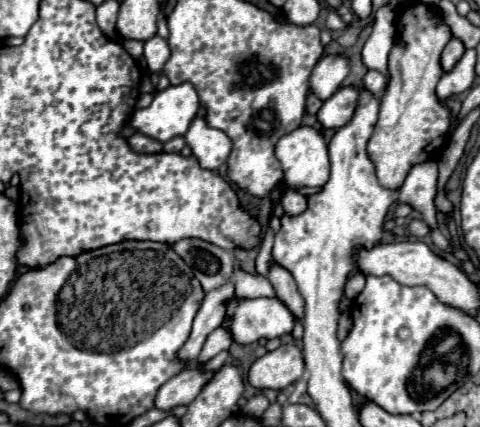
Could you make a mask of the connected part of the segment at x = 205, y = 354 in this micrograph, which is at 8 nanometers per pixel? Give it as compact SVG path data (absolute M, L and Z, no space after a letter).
M222 325L222 327L218 327L216 331L212 331L212 333L208 335L208 339L206 339L206 343L204 343L204 347L202 347L196 363L200 363L200 365L208 363L208 361L210 361L214 355L218 355L220 351L230 349L230 345L232 345L232 335L228 335L228 329Z

